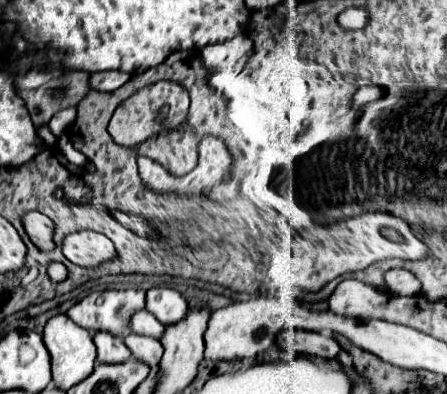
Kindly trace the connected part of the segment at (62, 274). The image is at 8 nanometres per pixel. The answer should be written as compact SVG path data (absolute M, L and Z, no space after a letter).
M59 262L50 263L48 266L48 275L54 283L59 283L66 279L67 269L66 267Z

